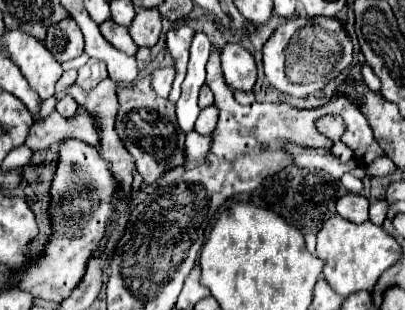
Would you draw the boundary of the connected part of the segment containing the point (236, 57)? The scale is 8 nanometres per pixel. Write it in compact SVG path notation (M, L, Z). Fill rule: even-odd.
M242 45L222 47L222 71L226 85L236 91L252 91L256 85L256 61Z

